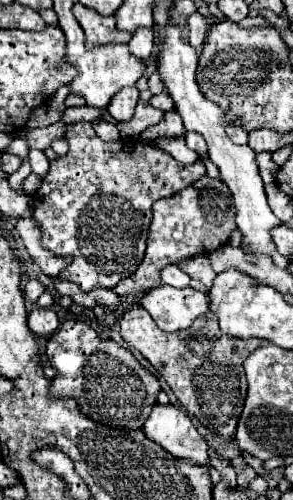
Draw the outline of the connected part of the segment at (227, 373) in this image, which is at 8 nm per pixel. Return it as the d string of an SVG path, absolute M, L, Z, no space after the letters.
M135 305L121 317L119 325L123 341L137 349L163 375L177 401L215 435L231 439L247 393L243 361L261 345L261 341L243 341L221 333L219 323L211 311L197 317L195 323L185 331L165 333L155 325L143 307Z

